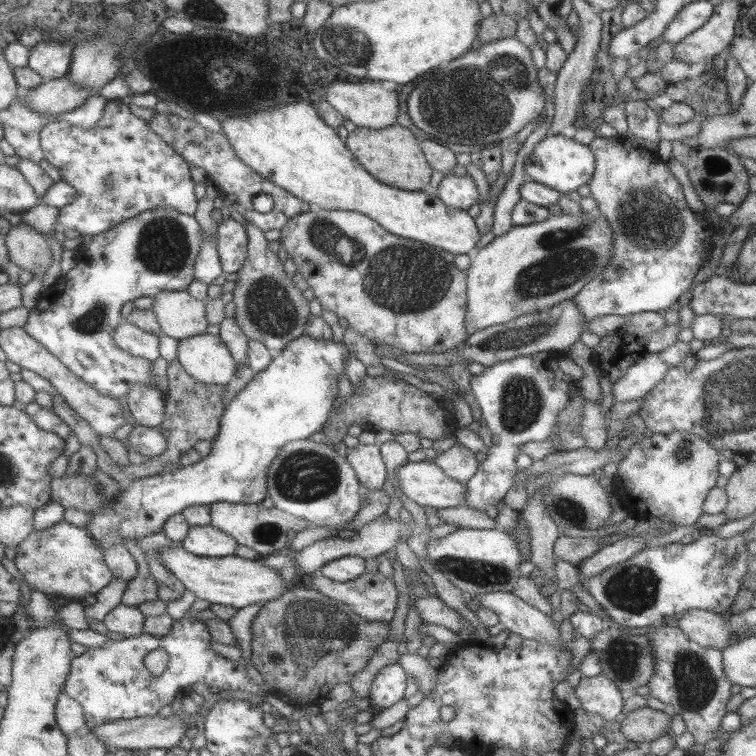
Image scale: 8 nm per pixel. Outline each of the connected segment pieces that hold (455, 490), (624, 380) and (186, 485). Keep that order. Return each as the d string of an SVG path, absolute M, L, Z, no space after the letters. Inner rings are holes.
M406 461L394 472L401 494L419 506L447 508L464 502L464 484L449 478L433 461Z
M643 353L610 387L613 401L624 403L641 399L661 382L661 377L668 368L656 354Z
M306 333L291 342L265 370L255 372L256 375L248 385L228 404L222 416L219 434L213 440L211 454L195 464L134 480L128 487L124 487L106 509L92 512L92 519L87 526L91 537L107 549L113 545L125 545L127 539L140 540L161 532L174 514L182 513L188 506L210 505L219 501L253 504L265 500L268 496L268 468L283 445L292 440L309 438L326 428L339 396L339 378L346 374L346 364L352 353L351 347L345 342L333 342L325 338L315 340Z

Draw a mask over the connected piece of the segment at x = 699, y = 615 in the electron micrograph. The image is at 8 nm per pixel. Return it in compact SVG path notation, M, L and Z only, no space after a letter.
M696 608L680 616L678 627L699 646L720 651L728 648L733 630L721 615Z

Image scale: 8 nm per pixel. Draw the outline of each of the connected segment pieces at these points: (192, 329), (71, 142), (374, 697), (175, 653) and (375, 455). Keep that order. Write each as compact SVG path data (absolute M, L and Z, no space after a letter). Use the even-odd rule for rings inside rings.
M165 290L153 296L155 304L152 306L153 312L157 313L157 319L162 327L162 333L166 336L179 339L207 334L209 330L209 318L207 317L206 302L195 298L185 290Z
M121 99L107 100L104 117L95 126L84 128L57 119L40 132L40 138L47 160L62 171L62 180L76 190L73 202L60 208L57 230L65 232L75 229L83 236L95 236L159 205L173 207L190 215L197 212L200 200L195 196L196 184L191 178L190 162L174 149L168 139L155 134L147 120L135 116Z
M399 663L384 666L373 677L368 699L382 710L403 698L405 673Z
M185 616L185 620L175 622L175 630L165 636L154 635L143 631L133 637L121 640L111 640L107 638L103 645L99 647L89 647L87 650L74 658L70 677L67 679L64 691L71 698L80 702L85 711L85 718L88 725L93 728L109 721L121 719L133 719L139 717L157 716L163 706L169 706L175 702L175 698L181 696L184 688L195 684L195 682L205 683L209 687L233 690L243 690L249 694L263 696L265 693L247 674L247 666L241 660L234 661L227 659L211 649L211 633L205 621L198 618ZM166 648L169 651L171 660L168 669L159 676L155 676L146 667L146 656L152 650Z
M359 443L348 450L347 457L354 466L358 481L366 490L380 490L382 488L387 471L376 443Z

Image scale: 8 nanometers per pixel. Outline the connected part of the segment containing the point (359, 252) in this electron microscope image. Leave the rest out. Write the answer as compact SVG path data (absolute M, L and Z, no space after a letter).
M314 208L305 214L293 218L287 226L281 230L281 240L287 257L291 258L298 268L298 272L307 281L314 296L321 302L325 311L333 312L337 317L347 320L349 326L373 341L377 339L387 345L397 347L402 352L443 352L463 344L467 337L465 332L465 312L466 312L466 274L465 271L457 269L454 264L454 257L447 251L443 251L433 246L428 246L423 242L417 242L409 238L401 238L391 234L374 219L367 218L367 215L353 212L352 210L325 210Z

